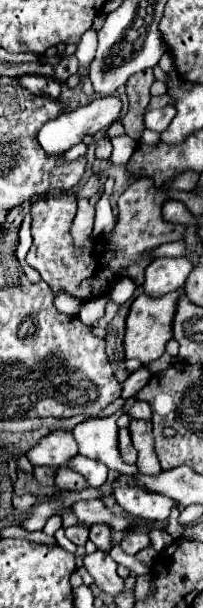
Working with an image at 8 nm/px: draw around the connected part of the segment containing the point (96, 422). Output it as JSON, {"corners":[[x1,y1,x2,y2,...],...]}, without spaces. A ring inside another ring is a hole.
{"corners":[[123,407,111,417,93,418,72,429,79,454,103,462,109,469,117,469,123,475,135,473,137,465,127,465,118,455,118,435,115,419,123,415]]}

